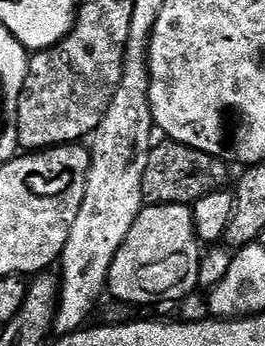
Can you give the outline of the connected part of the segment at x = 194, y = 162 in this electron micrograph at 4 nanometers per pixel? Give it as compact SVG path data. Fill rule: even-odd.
M165 139L164 144L153 147L146 162L146 174L142 174L142 194L145 205L149 204L187 204L195 205L197 200L215 192L225 191L228 185L229 165L214 154L194 150L185 144L175 144Z

